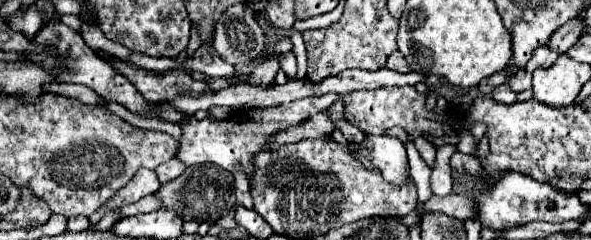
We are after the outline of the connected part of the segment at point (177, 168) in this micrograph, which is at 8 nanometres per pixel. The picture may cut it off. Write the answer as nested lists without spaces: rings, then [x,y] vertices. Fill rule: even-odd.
[[[172,158],[170,162],[164,162],[162,166],[158,166],[156,168],[156,174],[158,174],[160,184],[164,184],[164,182],[170,182],[170,180],[178,178],[184,170],[186,170],[186,166],[182,162],[178,162],[176,158]]]

